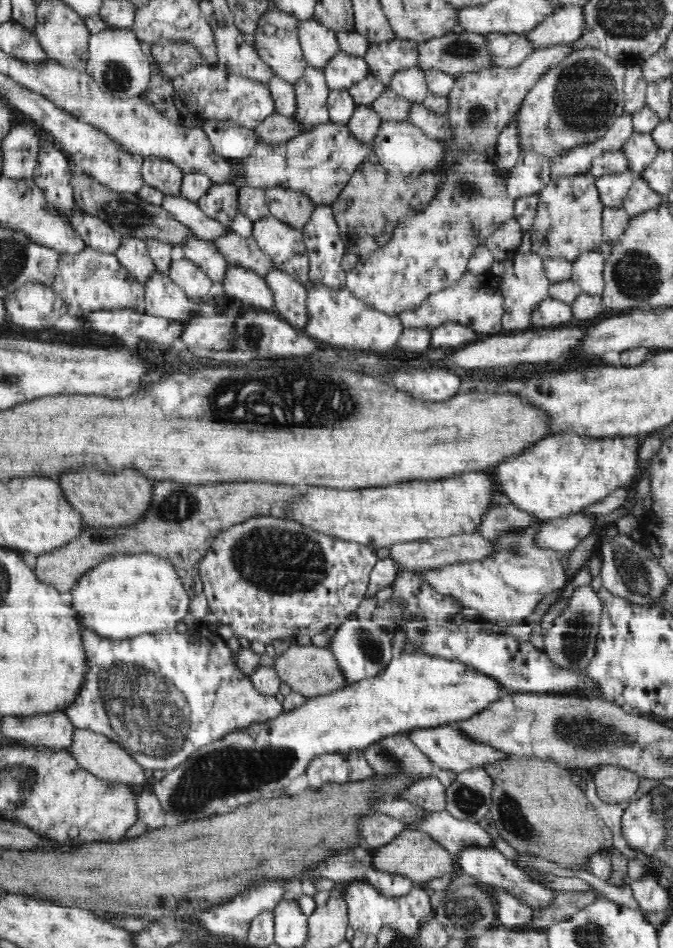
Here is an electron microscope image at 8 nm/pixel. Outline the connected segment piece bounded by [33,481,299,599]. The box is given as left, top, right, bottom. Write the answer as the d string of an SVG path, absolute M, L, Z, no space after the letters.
M153 481L153 495L149 511L141 516L141 522L131 524L128 527L93 527L92 525L85 525L81 530L81 534L76 539L72 539L66 546L38 555L36 570L33 572L38 577L38 581L51 584L54 588L57 588L58 592L66 596L85 572L88 572L94 566L98 566L101 562L118 555L148 553L172 563L172 567L174 567L181 582L184 582L184 586L190 592L190 598L192 599L195 596L193 586L194 577L197 574L196 566L203 558L209 542L217 536L217 532L246 522L248 519L281 515L290 503L297 502L298 497L298 487L291 487L290 485L253 482L193 485L175 483L174 481Z

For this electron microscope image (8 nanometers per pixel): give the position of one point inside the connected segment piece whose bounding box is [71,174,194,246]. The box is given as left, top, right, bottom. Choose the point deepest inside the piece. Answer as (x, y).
(129, 215)

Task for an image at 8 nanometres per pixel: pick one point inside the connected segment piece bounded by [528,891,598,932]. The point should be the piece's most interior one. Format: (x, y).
(565, 904)

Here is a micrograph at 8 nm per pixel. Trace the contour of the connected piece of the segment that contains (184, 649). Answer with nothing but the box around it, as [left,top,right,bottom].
[63,625,283,772]

